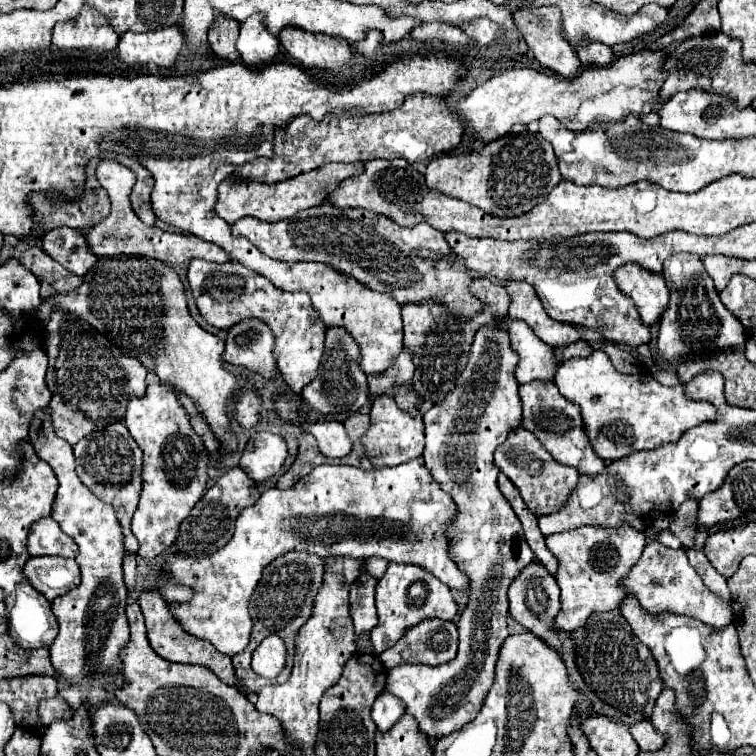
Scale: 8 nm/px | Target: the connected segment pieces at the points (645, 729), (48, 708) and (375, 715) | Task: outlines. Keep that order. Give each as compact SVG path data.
M644 719L636 725L630 725L630 733L642 751L650 753L650 751L664 747L664 737L660 737L660 733L656 733L654 725L650 725L648 719Z
M52 697L48 701L40 701L38 705L38 713L40 713L40 733L44 729L48 729L48 725L56 719L70 719L74 717L74 711L70 709L70 705L60 697Z
M388 691L378 695L378 699L372 707L372 719L380 731L388 731L402 715L404 715L404 705L398 697L390 695Z

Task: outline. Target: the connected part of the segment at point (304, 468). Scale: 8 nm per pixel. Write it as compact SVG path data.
M300 431L298 433L298 457L296 461L292 463L292 467L278 479L276 487L278 489L288 489L292 487L300 477L304 477L306 473L310 473L316 465L326 465L326 463L332 463L330 459L326 459L318 447L316 447L316 439L306 433L306 431Z

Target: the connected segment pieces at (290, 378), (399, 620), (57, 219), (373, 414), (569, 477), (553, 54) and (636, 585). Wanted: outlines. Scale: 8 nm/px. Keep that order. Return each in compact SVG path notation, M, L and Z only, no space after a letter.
M192 259L188 267L188 283L200 315L216 329L230 329L230 325L236 325L244 319L260 319L268 323L274 335L274 361L294 393L300 393L308 381L316 379L324 351L326 327L320 321L320 315L316 315L308 293L280 291L266 277L250 271L238 261L218 265L204 259Z
M390 563L384 577L378 581L376 587L376 607L378 607L378 627L372 629L370 641L374 655L384 653L384 649L390 649L400 641L400 637L410 629L412 625L418 625L424 619L444 619L450 621L456 615L456 603L450 593L450 589L432 573L426 573L424 569L418 569L416 565L402 565L402 563Z
M92 159L88 163L88 169L86 169L86 191L84 191L84 199L80 201L60 201L60 197L46 197L42 193L34 193L32 195L32 209L34 209L34 221L38 227L46 227L48 231L56 229L56 227L74 227L74 229L90 229L92 225L100 223L102 219L108 217L110 213L110 199L108 199L108 193L102 189L102 185L98 183L96 179L96 163L98 159Z
M384 395L384 397L376 397L376 401L372 401L372 409L370 409L368 417L370 417L370 427L368 427L368 433L364 433L364 437L362 437L362 447L364 447L366 459L374 467L400 465L404 461L412 461L422 455L422 451L424 451L422 413L418 413L416 417L410 417L408 413L398 409L398 405L394 403L392 397Z
M516 429L510 433L506 443L496 449L494 463L520 489L526 507L536 517L556 513L578 483L578 471L568 465L560 465L556 459L552 459L544 445L530 431L524 429Z
M516 9L514 21L542 67L552 69L562 77L574 77L578 73L580 59L576 55L576 49L572 49L564 33L560 33L560 9Z
M658 541L646 545L642 559L632 567L630 575L622 581L622 585L628 595L636 595L640 605L644 609L648 609L648 613L654 613L654 615L664 613L664 611L672 611L672 613L700 619L702 623L706 623L714 629L722 629L728 623L732 623L732 619L734 619L732 605L728 605L720 597L710 593L710 589L704 587L704 583L700 581L700 577L696 575L696 571L688 563L684 549L674 551L674 549L660 545Z

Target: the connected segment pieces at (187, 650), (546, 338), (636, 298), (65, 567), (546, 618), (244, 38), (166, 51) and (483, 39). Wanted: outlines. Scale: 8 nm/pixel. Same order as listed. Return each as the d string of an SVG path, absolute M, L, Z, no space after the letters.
M142 591L138 595L138 605L142 609L142 615L146 619L146 629L148 629L148 641L152 645L152 649L166 661L174 661L174 663L194 663L194 665L202 665L202 667L208 667L212 673L216 673L216 677L220 677L226 685L232 685L236 687L240 693L244 693L246 697L250 697L252 693L248 693L244 689L244 685L240 685L240 681L236 681L236 673L232 669L232 661L228 655L222 655L214 649L212 643L204 641L204 639L196 639L192 635L188 635L180 623L172 617L166 601L156 593L156 591Z
M508 281L504 283L508 295L510 295L510 309L508 309L508 319L520 319L528 323L528 327L534 331L534 335L544 341L546 345L554 347L564 347L570 343L576 343L582 339L578 329L568 323L558 323L548 317L544 311L540 299L536 297L536 291L528 283L516 283Z
M628 263L614 272L618 288L634 301L644 325L654 325L668 305L668 287L660 273L648 273L648 269Z
M30 557L22 571L30 585L48 601L54 601L80 583L80 571L74 559Z
M532 561L530 565L526 565L520 571L520 577L516 577L516 581L508 587L508 599L510 599L510 615L514 617L514 621L518 621L530 633L546 641L552 649L560 651L562 635L556 633L556 629L550 629L554 623L554 617L560 611L560 589L556 579L544 569L544 565L540 565L538 561Z
M254 14L240 27L240 37L236 49L242 55L242 61L250 67L266 65L278 53L278 39L268 33L263 14Z
M180 25L146 33L128 31L120 37L118 55L126 65L146 67L154 63L158 67L172 67L182 45L184 37L180 37Z
M488 19L468 21L468 25L464 25L464 31L468 33L468 37L476 37L478 45L488 45L496 39L496 25L492 25L492 21Z

